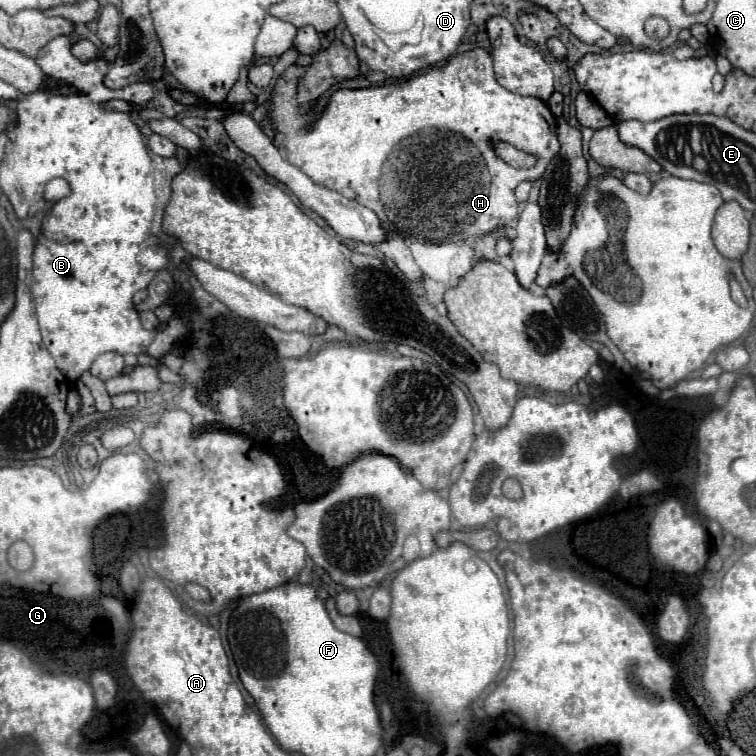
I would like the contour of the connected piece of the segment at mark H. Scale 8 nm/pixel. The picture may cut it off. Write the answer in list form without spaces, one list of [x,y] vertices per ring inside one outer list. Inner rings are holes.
[[[482,48],[456,54],[448,60],[448,64],[440,68],[430,68],[426,70],[426,74],[412,76],[404,82],[358,88],[358,90],[340,88],[330,96],[328,106],[324,108],[324,112],[312,124],[310,130],[294,134],[294,136],[286,136],[284,140],[286,160],[298,166],[316,184],[326,186],[334,192],[340,192],[346,198],[352,198],[368,206],[370,210],[378,214],[378,218],[390,232],[404,238],[416,238],[422,242],[464,242],[470,236],[488,234],[494,228],[506,226],[512,220],[516,220],[518,216],[518,202],[514,196],[516,186],[524,180],[534,182],[542,178],[552,156],[556,156],[559,150],[560,144],[558,144],[554,128],[540,114],[540,100],[532,96],[514,94],[506,90],[504,86],[500,86],[494,78],[492,56]],[[414,134],[416,136],[422,134],[424,172],[420,162],[418,176],[416,176],[416,192],[412,192],[412,198],[410,198],[410,210],[390,220],[380,202],[380,192],[378,192],[380,172],[390,150],[398,142]],[[498,142],[508,142],[524,152],[536,154],[540,160],[536,162],[536,166],[528,170],[516,170],[496,156],[494,144]]]

